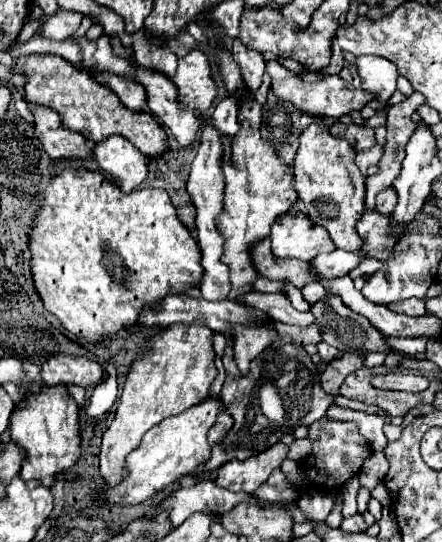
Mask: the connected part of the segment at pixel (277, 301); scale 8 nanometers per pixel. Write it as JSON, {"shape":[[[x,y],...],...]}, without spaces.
{"shape":[[[247,292],[241,294],[241,300],[245,300],[247,306],[253,306],[265,314],[269,314],[277,322],[285,324],[297,324],[297,326],[307,326],[315,322],[315,316],[311,312],[297,312],[289,298],[283,294],[263,294],[263,292]]]}

